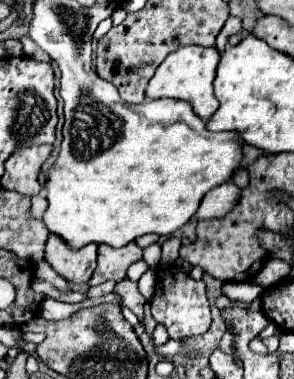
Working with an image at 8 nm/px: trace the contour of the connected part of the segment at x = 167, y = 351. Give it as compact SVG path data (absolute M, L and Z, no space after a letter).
M169 339L163 347L157 347L157 351L163 355L163 357L173 357L175 353L179 353L179 351L183 351L185 349L185 345L183 345L183 341L173 341L173 339Z

